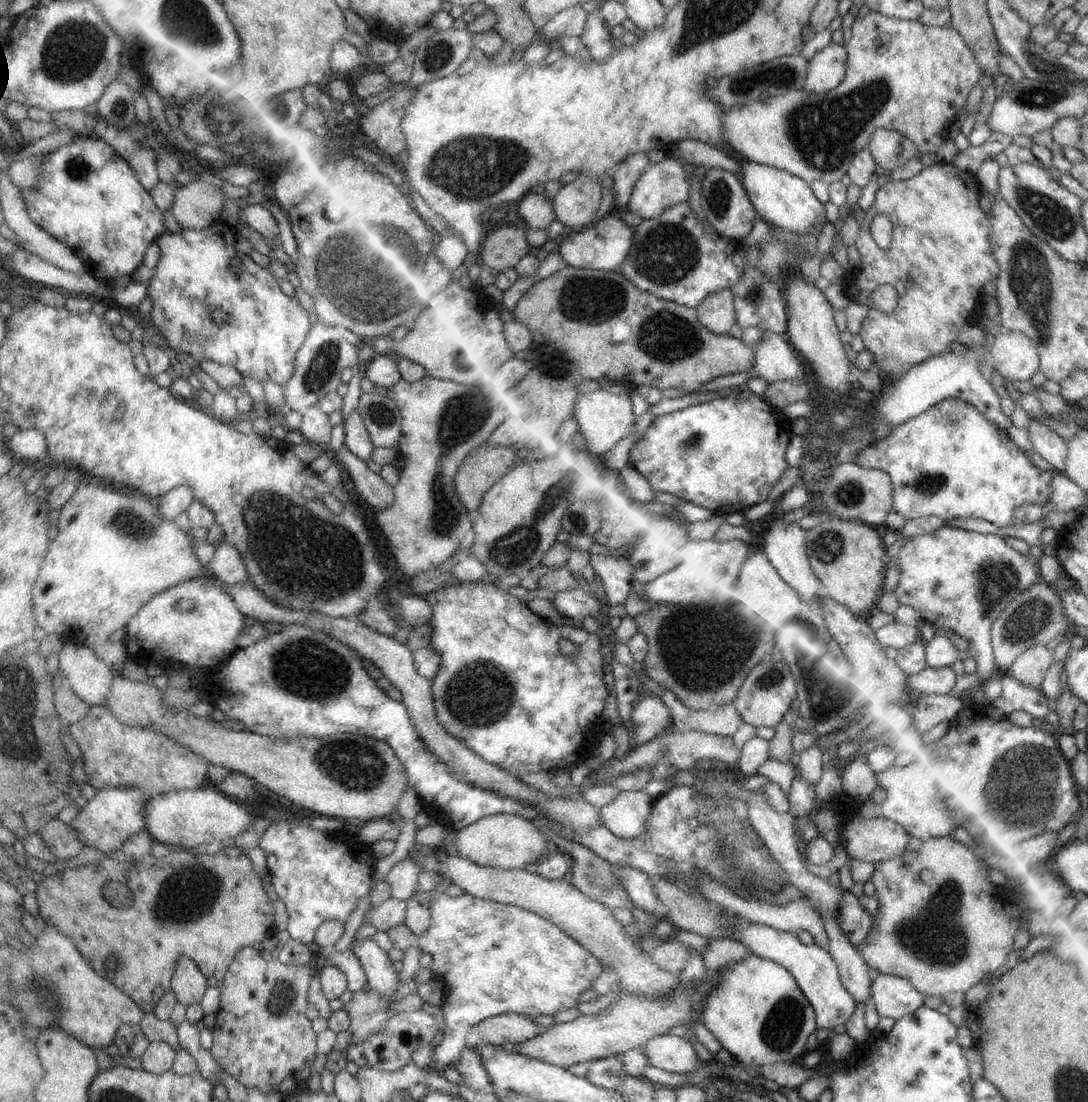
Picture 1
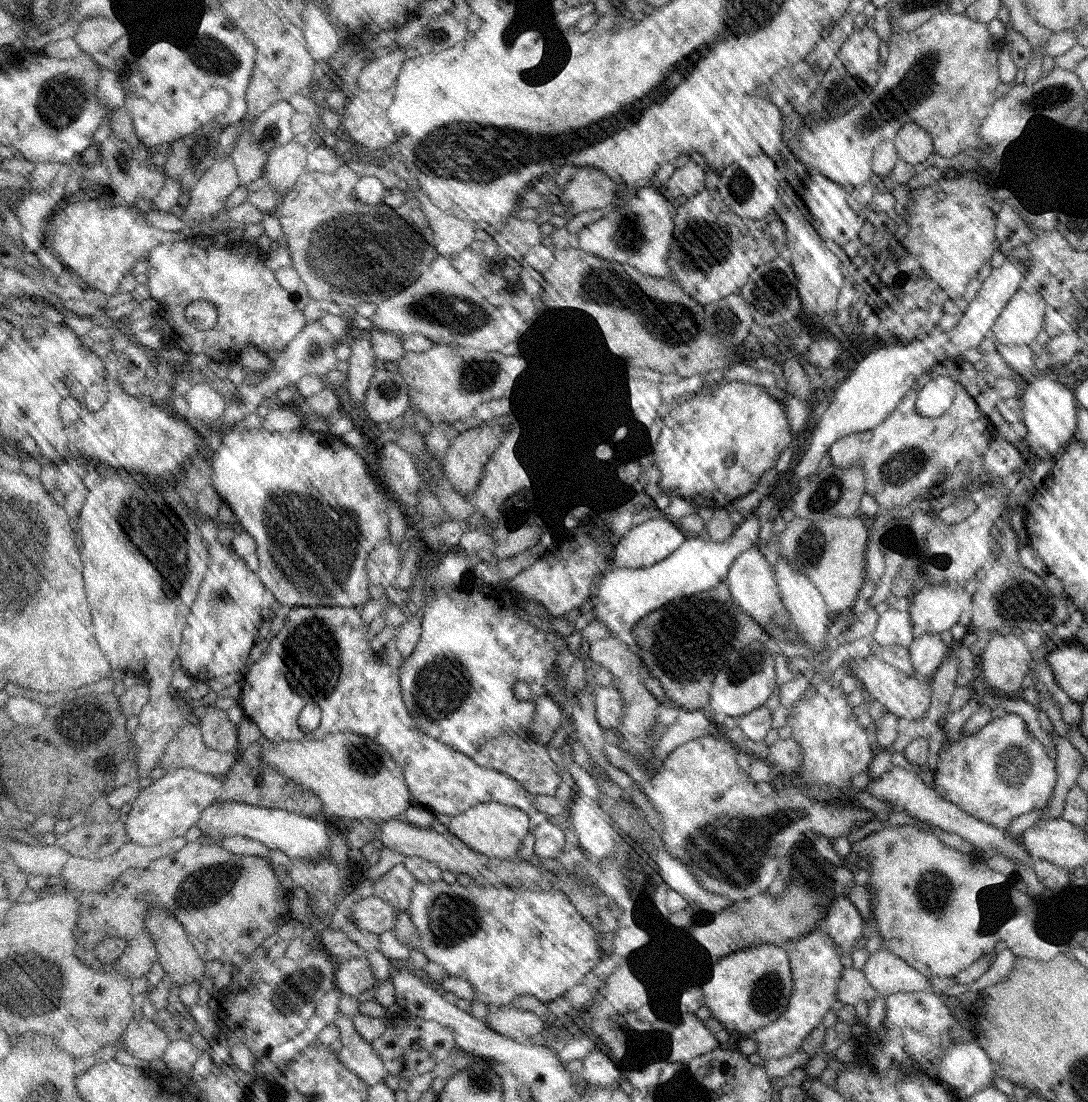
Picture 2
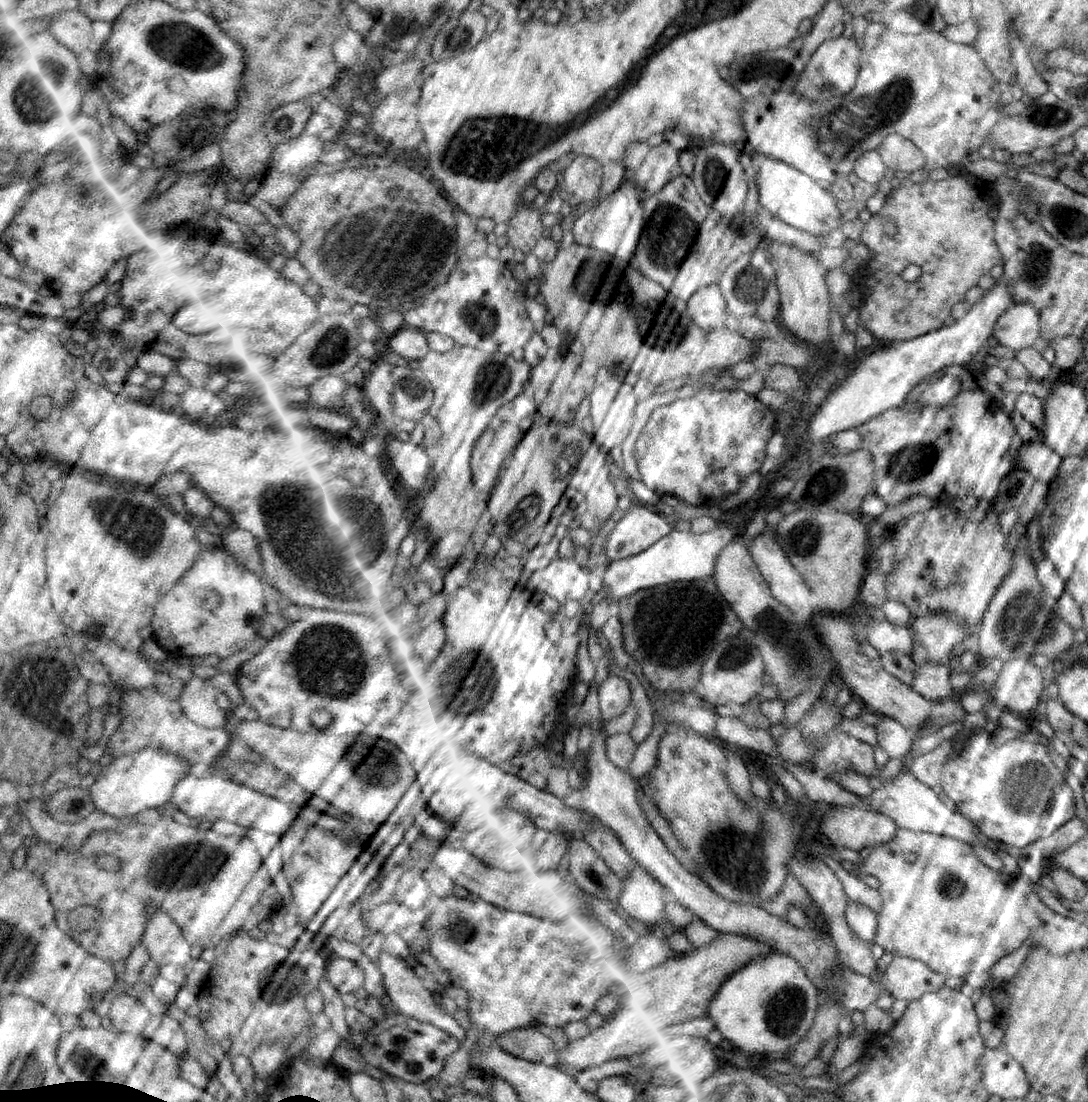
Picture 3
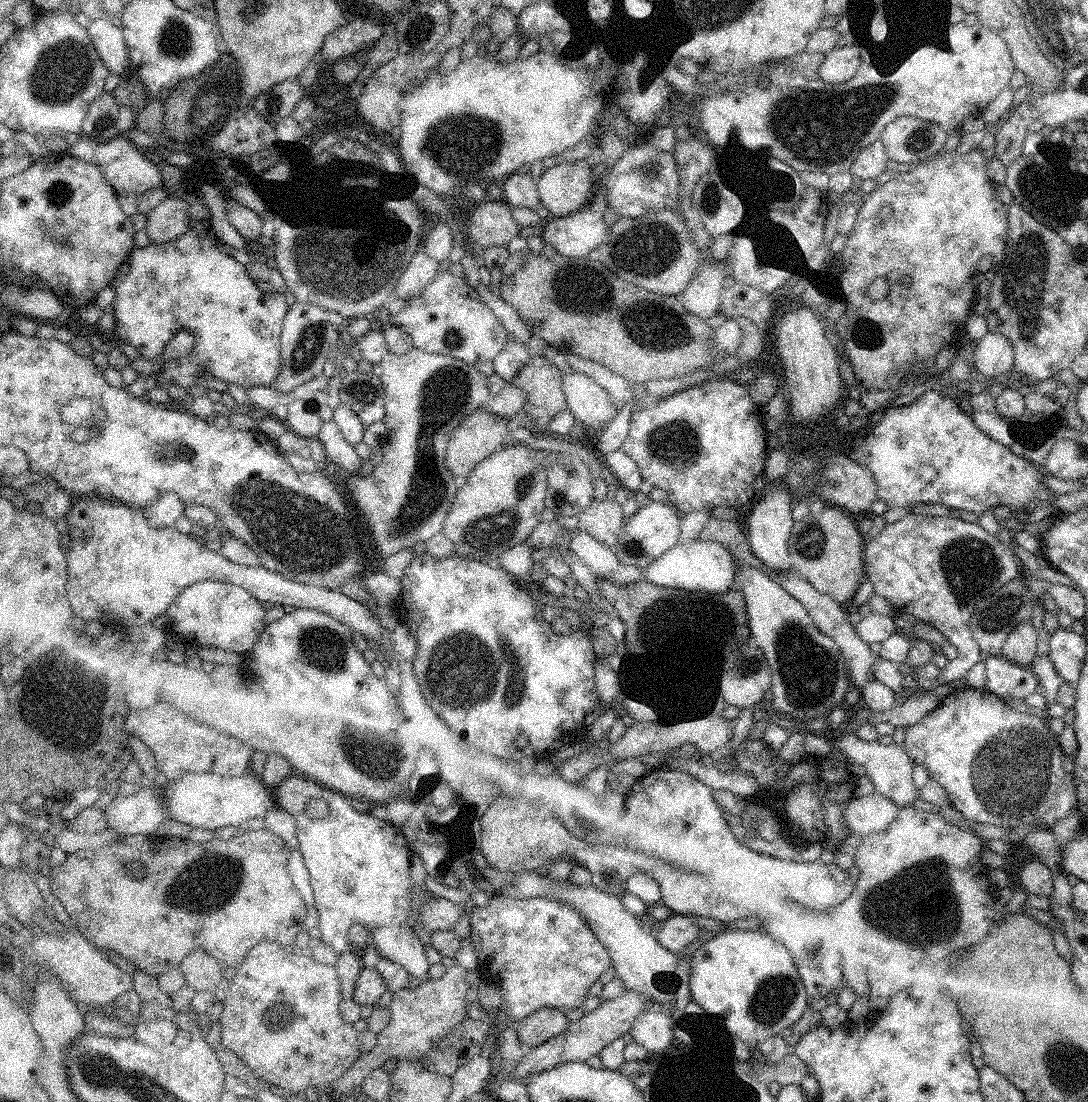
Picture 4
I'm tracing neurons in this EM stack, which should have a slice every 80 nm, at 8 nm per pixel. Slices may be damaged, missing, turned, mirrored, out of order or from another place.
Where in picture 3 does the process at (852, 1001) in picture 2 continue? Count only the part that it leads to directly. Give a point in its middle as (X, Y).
(612, 795)

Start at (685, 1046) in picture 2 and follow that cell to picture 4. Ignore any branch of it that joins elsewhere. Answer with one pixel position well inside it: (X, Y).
(654, 1030)

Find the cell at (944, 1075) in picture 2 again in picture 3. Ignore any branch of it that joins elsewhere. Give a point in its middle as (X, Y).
(1003, 1077)

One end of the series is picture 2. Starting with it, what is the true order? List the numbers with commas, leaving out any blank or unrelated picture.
2, 3, 1, 4

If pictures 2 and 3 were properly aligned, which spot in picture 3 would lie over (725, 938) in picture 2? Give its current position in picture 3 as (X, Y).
(736, 955)

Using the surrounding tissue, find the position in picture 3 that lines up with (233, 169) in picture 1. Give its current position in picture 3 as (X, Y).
(211, 170)

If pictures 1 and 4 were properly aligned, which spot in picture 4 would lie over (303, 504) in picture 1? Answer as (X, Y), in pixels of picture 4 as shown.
(296, 490)

